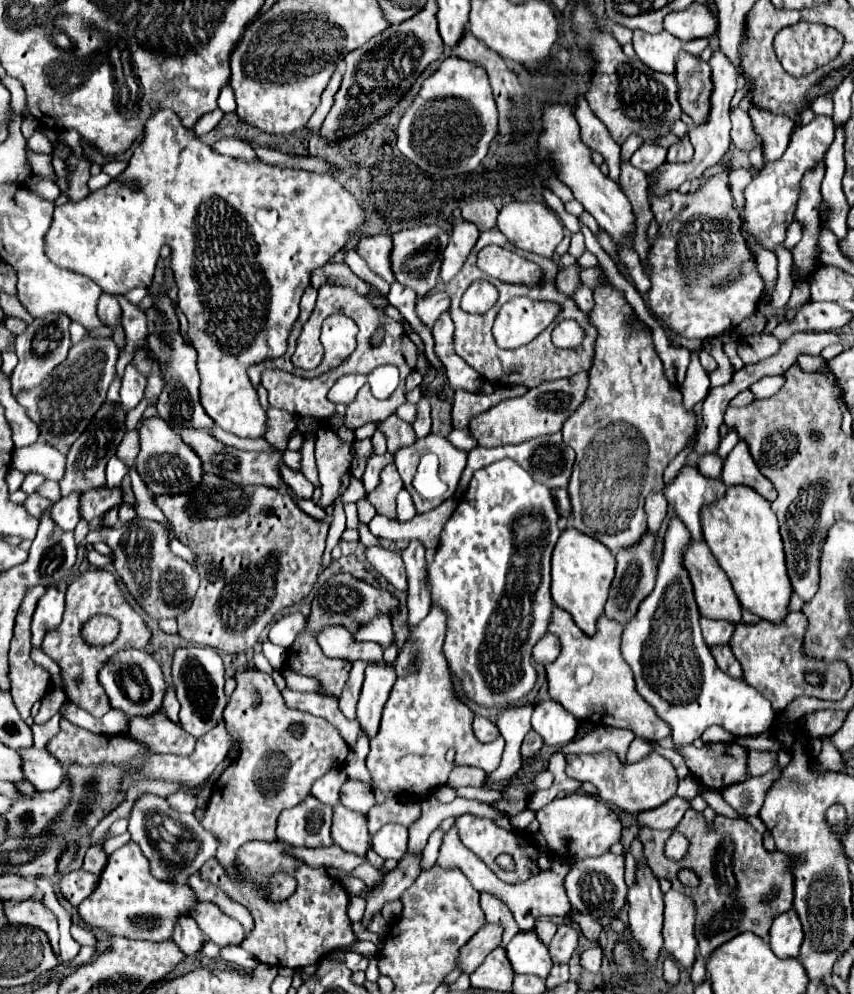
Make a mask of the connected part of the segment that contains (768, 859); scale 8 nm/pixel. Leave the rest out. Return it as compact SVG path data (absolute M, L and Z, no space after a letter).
M691 810L683 816L677 830L683 832L691 842L687 856L679 862L673 862L663 854L663 844L671 836L671 830L653 830L643 826L639 830L639 840L645 848L645 858L651 864L655 876L671 880L673 888L683 886L677 878L679 870L689 868L697 874L699 886L691 888L687 896L691 896L697 904L695 936L699 940L699 954L707 960L713 950L743 932L753 932L759 938L767 940L773 918L793 906L795 878L791 872L791 856L787 856L785 852L767 852L763 848L761 834L741 818L727 820L723 816L717 816L713 828L709 830L703 814Z

